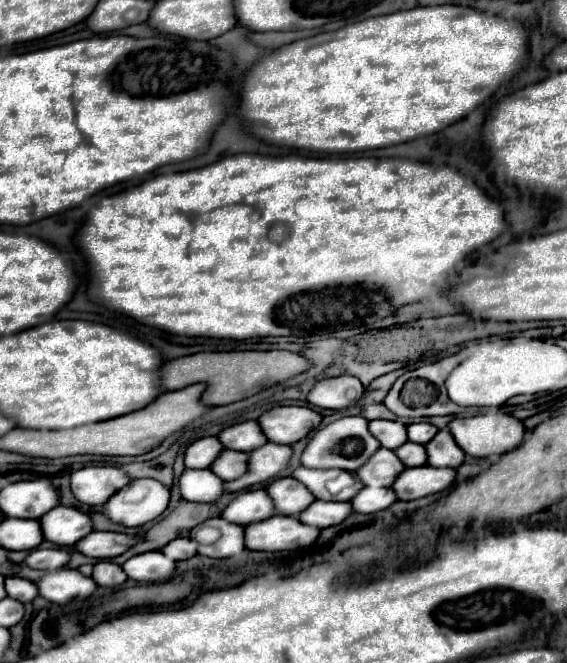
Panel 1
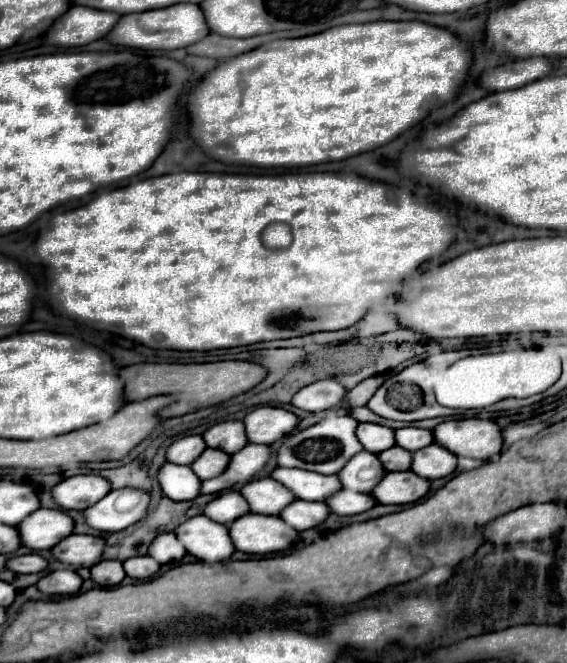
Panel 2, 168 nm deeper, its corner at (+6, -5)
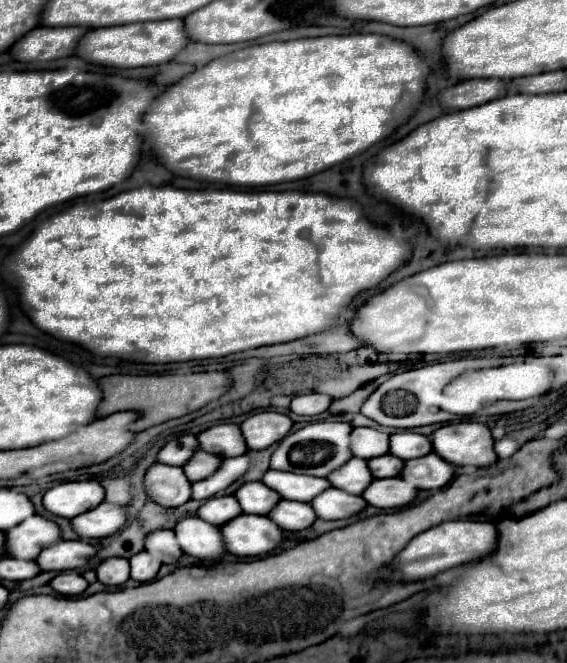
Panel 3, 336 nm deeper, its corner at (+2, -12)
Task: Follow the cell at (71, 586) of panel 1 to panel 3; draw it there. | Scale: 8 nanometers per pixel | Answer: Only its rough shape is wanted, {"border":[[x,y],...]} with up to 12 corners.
{"border":[[70,570],[50,582],[62,596],[78,596],[88,588],[82,574]]}

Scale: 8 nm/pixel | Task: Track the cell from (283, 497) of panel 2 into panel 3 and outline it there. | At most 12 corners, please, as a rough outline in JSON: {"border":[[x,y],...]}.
{"border":[[244,482],[236,500],[246,514],[268,514],[280,500],[262,482]]}

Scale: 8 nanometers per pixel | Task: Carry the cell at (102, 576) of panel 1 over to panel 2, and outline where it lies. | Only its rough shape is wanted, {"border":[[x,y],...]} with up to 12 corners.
{"border":[[100,561],[90,571],[100,587],[124,579],[120,561]]}

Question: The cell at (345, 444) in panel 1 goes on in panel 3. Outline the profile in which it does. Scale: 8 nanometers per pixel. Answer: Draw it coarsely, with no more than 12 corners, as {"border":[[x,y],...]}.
{"border":[[314,422],[278,442],[270,468],[328,476],[352,426]]}

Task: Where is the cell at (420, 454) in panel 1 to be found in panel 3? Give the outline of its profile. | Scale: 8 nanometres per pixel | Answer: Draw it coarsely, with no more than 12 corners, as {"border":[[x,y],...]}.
{"border":[[392,454],[366,460],[374,478],[394,478],[404,462]]}

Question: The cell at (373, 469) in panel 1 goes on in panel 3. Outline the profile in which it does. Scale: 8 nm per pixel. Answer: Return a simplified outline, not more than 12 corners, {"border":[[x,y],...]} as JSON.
{"border":[[350,458],[326,480],[348,494],[360,494],[374,478],[366,460]]}

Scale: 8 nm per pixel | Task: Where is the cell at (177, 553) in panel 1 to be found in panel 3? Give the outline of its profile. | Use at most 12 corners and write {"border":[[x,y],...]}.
{"border":[[154,530],[144,548],[162,564],[182,556],[172,530]]}

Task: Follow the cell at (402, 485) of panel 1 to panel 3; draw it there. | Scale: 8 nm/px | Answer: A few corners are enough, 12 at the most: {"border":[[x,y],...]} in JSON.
{"border":[[402,478],[372,480],[362,498],[376,508],[402,508],[416,498]]}

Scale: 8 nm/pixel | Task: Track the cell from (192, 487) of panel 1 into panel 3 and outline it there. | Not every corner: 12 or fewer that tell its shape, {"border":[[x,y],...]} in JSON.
{"border":[[152,464],[148,498],[176,508],[190,500],[190,480],[178,466]]}

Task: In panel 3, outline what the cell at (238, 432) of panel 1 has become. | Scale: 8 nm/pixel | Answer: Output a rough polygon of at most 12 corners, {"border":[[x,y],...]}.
{"border":[[236,424],[210,426],[198,438],[202,450],[220,458],[248,448]]}

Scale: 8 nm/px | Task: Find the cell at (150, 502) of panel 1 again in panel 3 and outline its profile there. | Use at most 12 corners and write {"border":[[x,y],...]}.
{"border":[[102,502],[74,516],[82,540],[104,538],[126,524],[126,508]]}

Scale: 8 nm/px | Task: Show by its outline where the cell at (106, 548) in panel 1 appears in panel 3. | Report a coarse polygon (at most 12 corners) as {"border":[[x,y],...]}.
{"border":[[58,540],[36,556],[42,572],[74,570],[96,556],[82,540]]}

